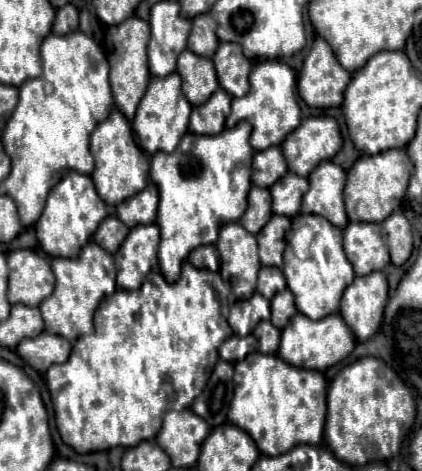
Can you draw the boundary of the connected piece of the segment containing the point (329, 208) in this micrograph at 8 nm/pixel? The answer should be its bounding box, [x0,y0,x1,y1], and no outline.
[303,161,347,229]

